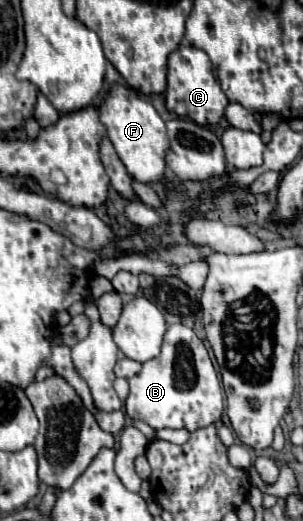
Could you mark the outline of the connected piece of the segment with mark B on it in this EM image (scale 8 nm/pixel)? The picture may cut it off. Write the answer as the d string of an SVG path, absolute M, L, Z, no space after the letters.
M173 324L167 328L161 354L143 364L141 372L129 380L129 396L125 400L127 416L143 420L151 428L173 428L195 432L219 420L223 414L223 386L211 364L205 344L197 334L183 326Z

